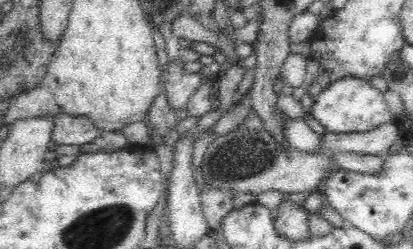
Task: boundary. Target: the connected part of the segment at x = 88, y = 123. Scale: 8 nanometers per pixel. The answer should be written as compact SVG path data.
M59 113L54 118L55 126L51 132L51 139L56 144L73 144L81 146L97 139L101 136L101 129L95 127L91 118L86 116L71 116Z

